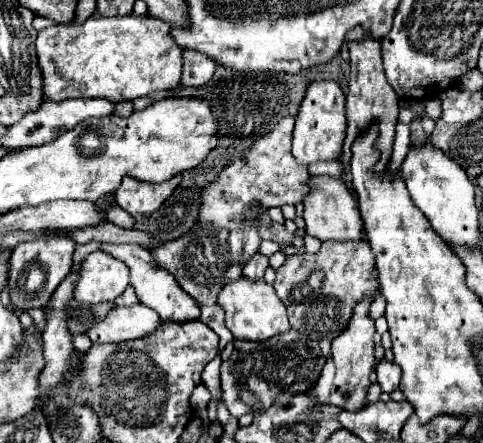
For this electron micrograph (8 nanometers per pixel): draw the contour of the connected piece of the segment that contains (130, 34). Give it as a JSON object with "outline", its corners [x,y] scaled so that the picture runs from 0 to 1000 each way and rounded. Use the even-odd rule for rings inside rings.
{"outline":[[[190,36],[166,63],[149,63],[149,54],[116,54],[79,72],[75,86],[79,144],[91,167],[91,221],[108,230],[128,230],[141,221],[219,221],[232,230],[282,226],[311,208],[352,203],[373,190],[377,172],[377,108],[360,95],[352,63],[344,50],[302,36],[240,36],[211,41]]]}

